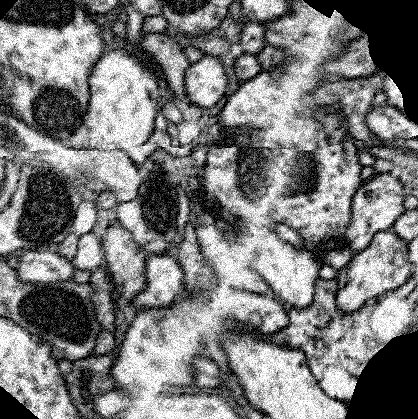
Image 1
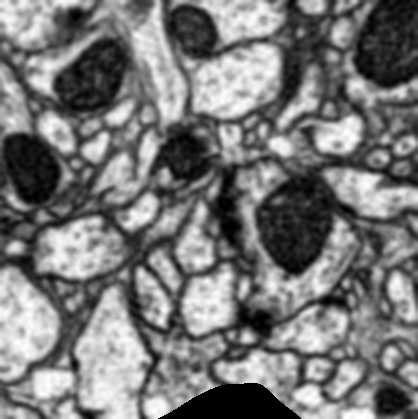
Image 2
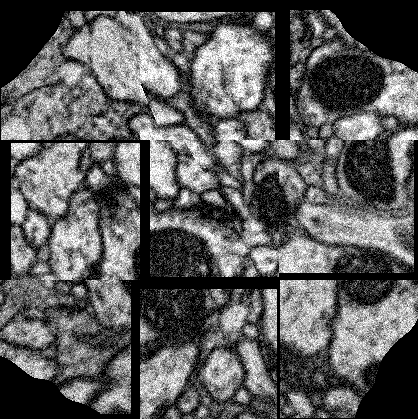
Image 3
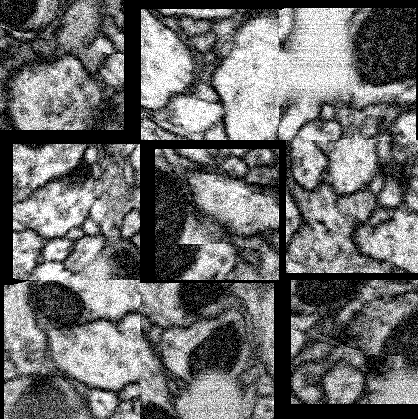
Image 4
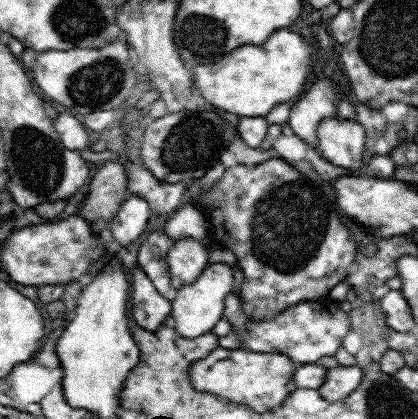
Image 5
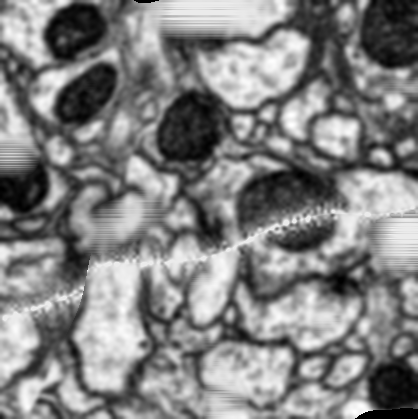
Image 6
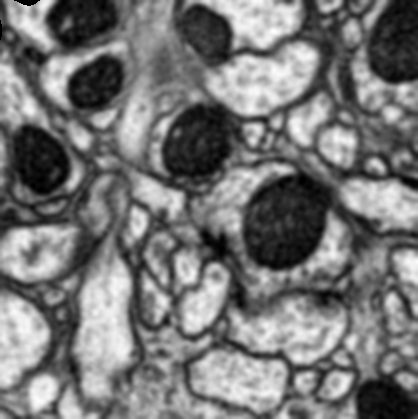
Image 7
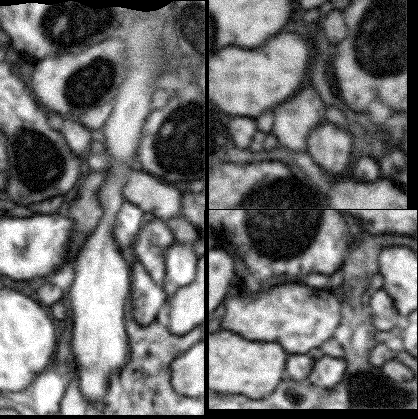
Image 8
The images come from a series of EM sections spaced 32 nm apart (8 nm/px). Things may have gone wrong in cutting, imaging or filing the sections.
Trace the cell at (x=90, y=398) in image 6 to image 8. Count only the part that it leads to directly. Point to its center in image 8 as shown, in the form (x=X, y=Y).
(x=75, y=409)

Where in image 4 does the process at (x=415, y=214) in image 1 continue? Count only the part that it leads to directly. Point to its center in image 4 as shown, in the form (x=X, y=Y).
(x=59, y=249)

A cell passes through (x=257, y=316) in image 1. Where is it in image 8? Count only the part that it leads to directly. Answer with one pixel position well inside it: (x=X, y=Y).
(x=148, y=300)

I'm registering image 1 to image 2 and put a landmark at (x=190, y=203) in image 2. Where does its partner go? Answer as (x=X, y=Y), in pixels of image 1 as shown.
(x=192, y=235)

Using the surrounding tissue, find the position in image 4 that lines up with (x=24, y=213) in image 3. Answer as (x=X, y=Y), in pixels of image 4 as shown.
(x=49, y=263)

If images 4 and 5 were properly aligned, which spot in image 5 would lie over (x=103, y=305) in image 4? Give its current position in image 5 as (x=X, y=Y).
(x=248, y=27)

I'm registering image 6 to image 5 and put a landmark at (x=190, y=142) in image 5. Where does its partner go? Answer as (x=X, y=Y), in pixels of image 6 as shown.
(x=185, y=129)

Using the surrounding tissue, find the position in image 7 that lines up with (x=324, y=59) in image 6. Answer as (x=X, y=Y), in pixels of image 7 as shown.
(x=329, y=72)

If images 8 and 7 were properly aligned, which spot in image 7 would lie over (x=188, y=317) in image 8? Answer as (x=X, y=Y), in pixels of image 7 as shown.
(x=198, y=320)

